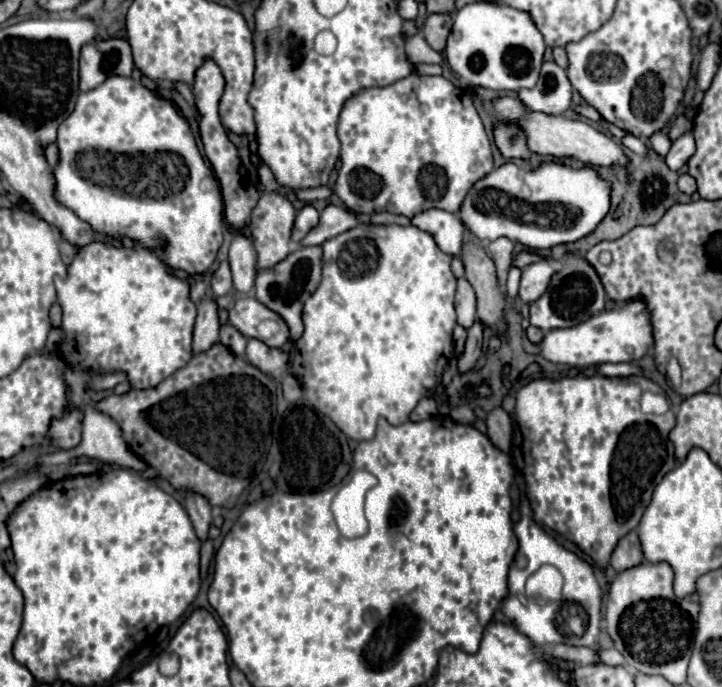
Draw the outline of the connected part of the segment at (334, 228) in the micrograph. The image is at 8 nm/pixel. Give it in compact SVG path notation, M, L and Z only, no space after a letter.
M328 205L320 213L320 223L304 237L302 245L322 245L326 239L336 237L358 225L358 215L350 209Z

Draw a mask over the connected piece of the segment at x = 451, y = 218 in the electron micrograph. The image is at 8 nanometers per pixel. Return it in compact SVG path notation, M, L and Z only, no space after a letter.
M428 209L422 213L416 213L410 223L418 227L420 231L426 231L434 237L436 245L448 253L456 255L462 249L462 235L464 235L464 225L454 213L442 211L442 209Z

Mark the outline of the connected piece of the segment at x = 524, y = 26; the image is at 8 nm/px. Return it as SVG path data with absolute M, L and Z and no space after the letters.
M476 1L456 11L446 45L446 59L452 71L470 85L496 91L518 91L536 85L544 47L544 39L528 13L506 5Z

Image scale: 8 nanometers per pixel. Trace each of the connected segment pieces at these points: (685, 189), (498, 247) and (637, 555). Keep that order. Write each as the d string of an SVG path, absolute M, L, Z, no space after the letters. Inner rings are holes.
M688 173L680 175L680 179L678 179L678 189L680 189L682 193L686 193L686 195L692 195L692 193L696 191L696 181L694 181L694 177L690 177Z
M494 239L490 241L488 245L488 251L492 255L492 261L496 263L496 271L498 271L498 283L502 289L506 289L506 275L508 275L508 269L512 265L512 249L514 249L514 243L510 239Z
M632 531L628 533L626 537L622 537L612 553L612 559L610 559L610 565L620 573L620 571L626 571L628 567L636 567L644 561L644 555L642 555L642 547L640 547L640 539L638 539L638 533Z

